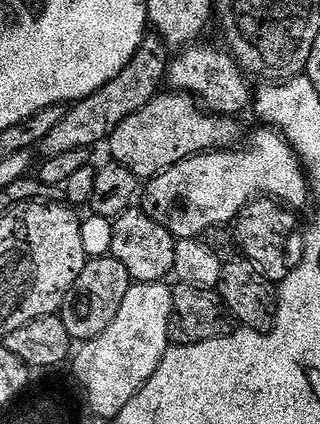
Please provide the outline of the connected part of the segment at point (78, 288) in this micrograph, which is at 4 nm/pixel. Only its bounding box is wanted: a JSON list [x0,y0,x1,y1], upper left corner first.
[59,254,130,341]

